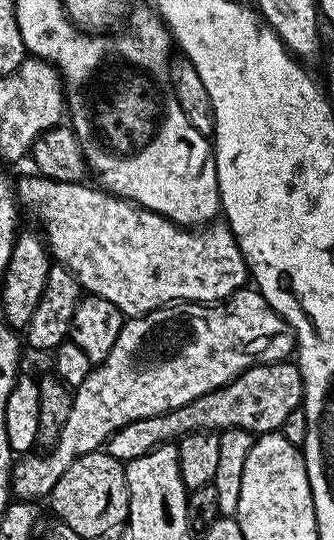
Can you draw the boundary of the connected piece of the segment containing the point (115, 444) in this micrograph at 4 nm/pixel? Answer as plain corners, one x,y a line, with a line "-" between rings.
295,361
261,362
222,388
206,392
182,408
174,408
158,416
146,416
146,420
134,420
118,428
108,437
106,453
127,464
138,460
138,456
146,456
146,452
155,446
179,440
195,430
249,430
254,436
270,434
279,431
290,412
301,409
303,400
304,381

